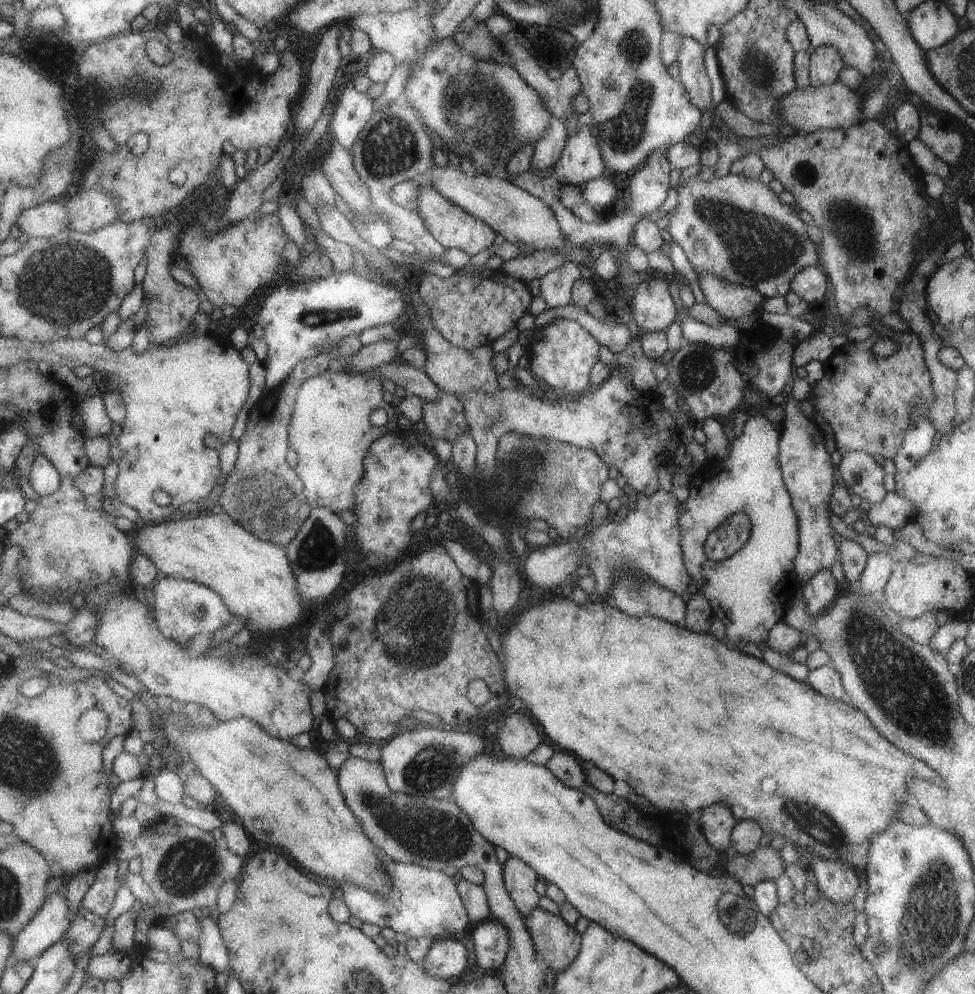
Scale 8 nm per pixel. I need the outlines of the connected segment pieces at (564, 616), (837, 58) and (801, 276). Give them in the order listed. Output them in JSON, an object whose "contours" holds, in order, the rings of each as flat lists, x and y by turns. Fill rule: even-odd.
{"contours":[[[560,598,526,610,518,618,518,622,504,634,502,652,504,652,504,682,508,692,518,696,526,704,530,714,536,716,540,724,544,724,544,734,552,740,552,744,560,746,578,758,584,758,584,762,592,762,595,767,610,774,615,781,622,780,630,784,640,796,646,796,646,800,650,800,651,804,664,814,683,813,696,816,703,808,720,802,732,810,736,822,754,821,768,838,783,836,794,844,802,844,814,850,820,857,845,861,854,867,856,872,864,873,864,876,869,840,873,834,882,832,894,820,902,802,907,801,904,800,904,794,908,780,922,778,937,785,943,784,939,774,932,772,928,764,908,756,906,752,894,748,894,744,890,744,886,738,882,738,878,730,870,724,868,717,856,707,822,696,808,683,774,670,762,659,746,654,736,646,729,644,726,646,718,642,711,632,708,634,690,632,686,628,680,628,660,618,650,618,648,615,634,618,602,602,578,606,568,598,564,600],[764,780,772,780,774,788,770,784,766,790,762,784]],[[821,46,818,47,809,58,809,79,810,85,817,87,834,82,838,78,838,73,842,68,846,67,840,53,836,47]],[[809,266,801,270,790,283,790,291,795,292,798,296,801,296,804,300,807,300,811,307,818,307,823,298,829,293,830,284,826,274,824,274,822,268,815,266]]]}

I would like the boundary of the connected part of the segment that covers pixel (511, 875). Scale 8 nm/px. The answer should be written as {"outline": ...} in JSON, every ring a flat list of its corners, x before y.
{"outline":[[509,856,502,866,505,887,525,920,536,910,536,904,540,900,540,896,536,894,538,874,531,865,513,856]]}

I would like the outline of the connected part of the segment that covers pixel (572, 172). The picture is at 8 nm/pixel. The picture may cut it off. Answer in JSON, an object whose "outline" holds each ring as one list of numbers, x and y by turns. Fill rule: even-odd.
{"outline":[[590,113,579,116,578,133,571,135,554,167,554,174,572,185,607,173]]}

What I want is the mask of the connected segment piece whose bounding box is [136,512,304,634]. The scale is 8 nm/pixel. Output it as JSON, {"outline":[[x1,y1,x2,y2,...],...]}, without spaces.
{"outline":[[193,512,175,516,168,523,139,525,136,531,137,547,143,555,156,561,162,575,206,584,220,592,224,600,228,600,228,606,232,608,233,613,236,612,236,616,248,618,250,624,258,622,258,630,252,628,255,634,280,632,284,628,290,628,292,624,298,624,304,616,304,602,298,594,294,568,290,564,286,548,256,538,244,526,236,524,228,513,222,516,215,513,204,514,196,518,197,515,197,512]]}

